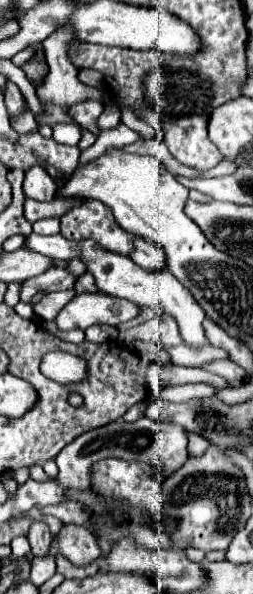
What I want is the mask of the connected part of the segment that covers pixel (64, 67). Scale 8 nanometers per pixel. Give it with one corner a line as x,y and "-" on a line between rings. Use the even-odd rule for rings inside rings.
64,25
49,34
49,38
43,42
47,64
49,64
49,76
45,78
45,84
37,90
37,94
43,100
51,100
55,104
77,104
79,100
85,100
89,96
95,96
101,100
101,90
91,88
79,82
77,68
71,64
67,56
67,44
74,39
73,32

